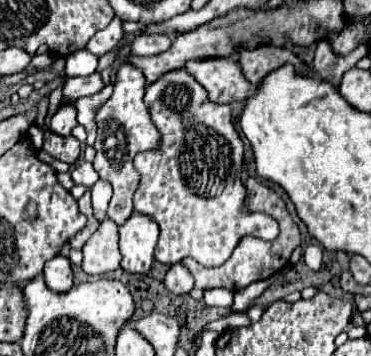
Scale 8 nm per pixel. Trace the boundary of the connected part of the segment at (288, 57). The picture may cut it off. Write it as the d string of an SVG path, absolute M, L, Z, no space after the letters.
M258 47L254 51L240 49L238 57L240 57L240 67L242 67L244 77L254 87L258 87L268 73L272 73L274 69L278 69L286 63L294 65L296 73L308 75L308 67L288 49L274 49L274 47Z

